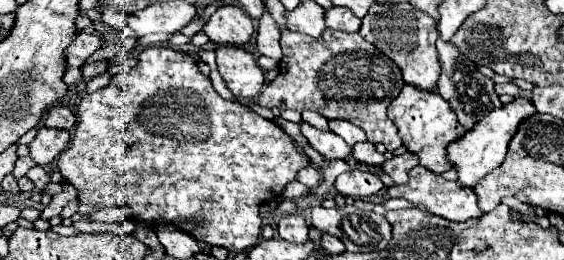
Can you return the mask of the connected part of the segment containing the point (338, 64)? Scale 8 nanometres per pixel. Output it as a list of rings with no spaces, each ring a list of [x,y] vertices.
[[[326,28],[320,38],[282,30],[280,32],[280,46],[282,46],[284,56],[278,64],[278,76],[260,94],[260,98],[258,98],[260,106],[264,106],[264,108],[276,106],[280,110],[290,108],[290,110],[304,112],[304,110],[312,108],[314,100],[312,100],[310,94],[318,94],[318,114],[322,114],[324,118],[328,118],[328,120],[348,120],[348,122],[360,126],[366,132],[366,136],[372,144],[382,142],[384,146],[388,146],[388,152],[394,152],[396,148],[402,146],[402,140],[398,136],[396,126],[386,116],[386,108],[396,98],[396,94],[402,90],[404,80],[402,80],[400,68],[388,56],[378,52],[360,34],[348,34],[348,32],[330,30],[330,28]]]

